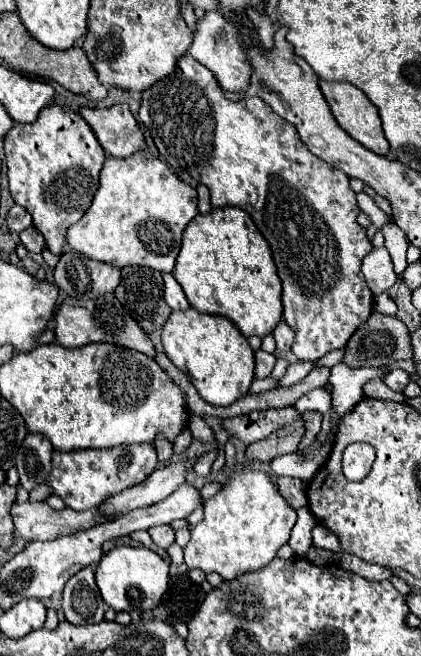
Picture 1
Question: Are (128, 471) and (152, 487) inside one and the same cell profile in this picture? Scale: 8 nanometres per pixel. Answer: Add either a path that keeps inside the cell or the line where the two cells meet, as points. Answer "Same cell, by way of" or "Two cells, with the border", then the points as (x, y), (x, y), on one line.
Two cells, with the border (104, 503), (111, 499), (111, 496), (119, 495), (119, 492), (126, 491), (127, 488), (142, 484), (147, 478), (151, 477), (151, 474), (160, 465)

